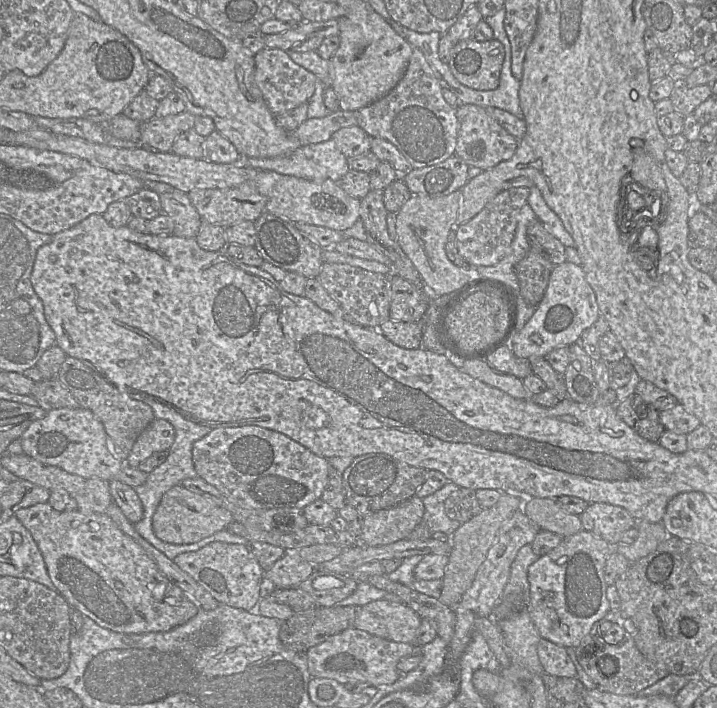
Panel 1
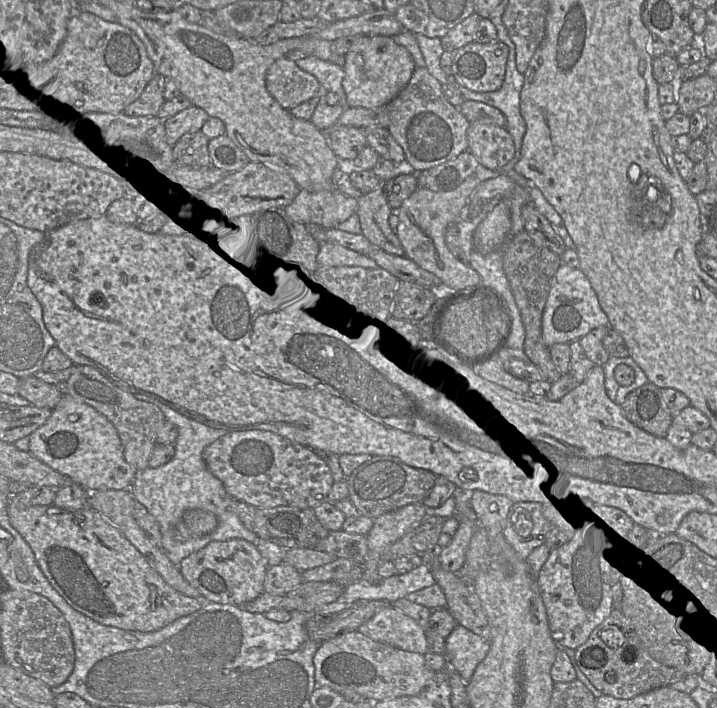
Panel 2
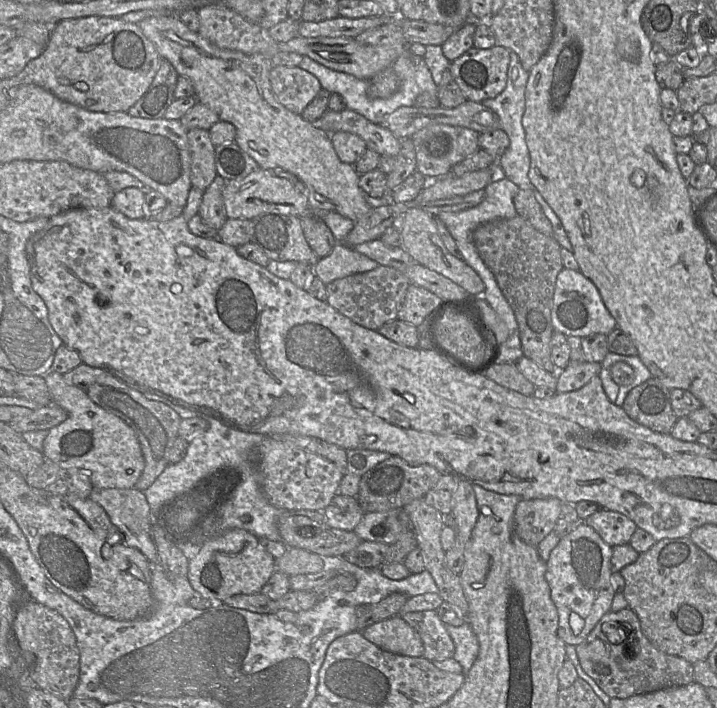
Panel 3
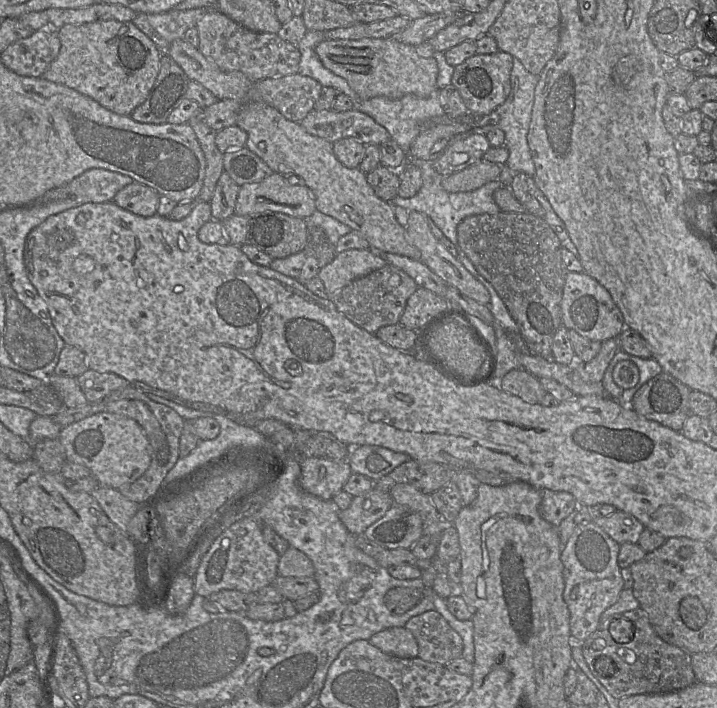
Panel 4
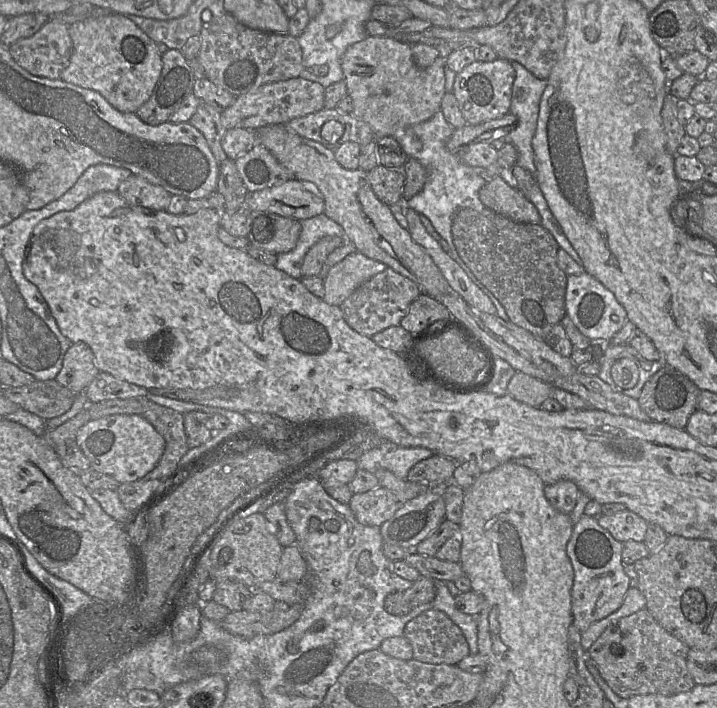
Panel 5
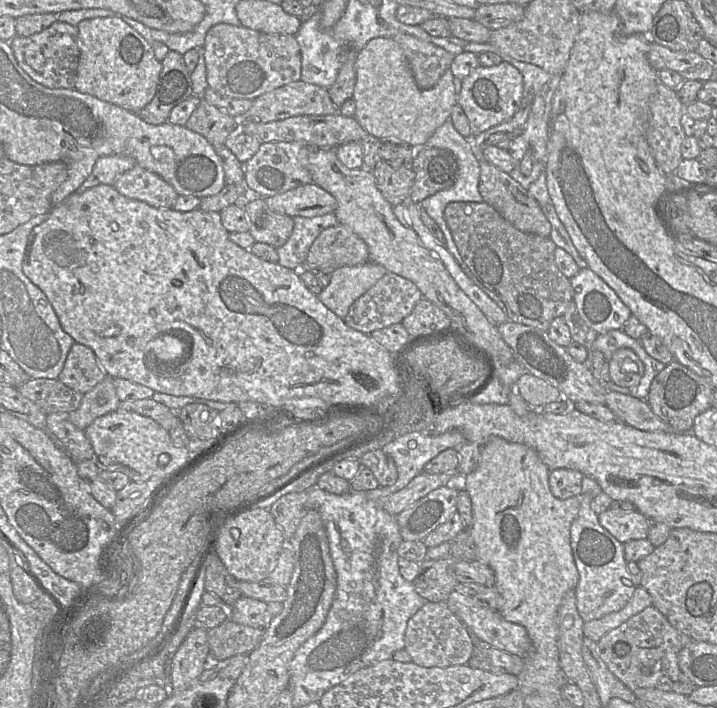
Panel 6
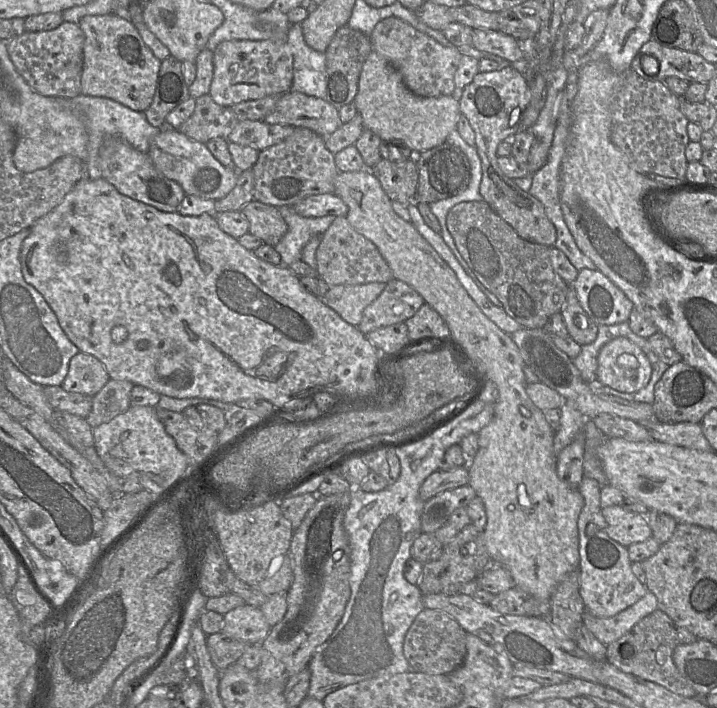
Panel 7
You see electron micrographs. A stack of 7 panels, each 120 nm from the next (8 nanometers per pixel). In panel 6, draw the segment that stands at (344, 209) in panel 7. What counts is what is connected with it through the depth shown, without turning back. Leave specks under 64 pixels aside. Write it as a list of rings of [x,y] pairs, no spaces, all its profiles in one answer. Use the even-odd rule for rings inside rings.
[[[311,183],[281,194],[264,198],[269,209],[290,217],[316,217],[334,213],[336,199],[318,185]]]

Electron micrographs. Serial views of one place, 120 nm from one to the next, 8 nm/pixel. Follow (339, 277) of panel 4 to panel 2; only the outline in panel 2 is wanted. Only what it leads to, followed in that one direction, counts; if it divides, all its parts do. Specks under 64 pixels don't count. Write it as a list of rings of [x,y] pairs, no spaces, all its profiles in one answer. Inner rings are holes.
[[[324,242],[318,253],[318,277],[320,272],[330,271],[339,267],[359,267],[375,269],[377,264],[366,255],[349,250],[339,244]]]

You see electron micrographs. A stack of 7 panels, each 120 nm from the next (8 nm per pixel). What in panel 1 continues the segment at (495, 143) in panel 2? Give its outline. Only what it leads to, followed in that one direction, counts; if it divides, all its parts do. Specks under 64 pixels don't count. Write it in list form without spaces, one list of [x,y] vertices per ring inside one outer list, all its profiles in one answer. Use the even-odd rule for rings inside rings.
[[[460,104],[456,107],[458,119],[458,136],[455,148],[455,155],[464,160],[468,166],[480,168],[485,171],[498,163],[512,158],[519,144],[519,140],[505,130],[492,116],[486,108],[473,104]]]

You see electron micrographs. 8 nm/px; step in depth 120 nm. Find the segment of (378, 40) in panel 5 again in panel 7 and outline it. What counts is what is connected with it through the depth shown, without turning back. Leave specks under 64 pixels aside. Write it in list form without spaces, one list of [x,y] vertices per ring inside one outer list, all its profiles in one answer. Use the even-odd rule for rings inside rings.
[[[372,52],[363,64],[357,95],[353,101],[357,112],[361,115],[364,128],[372,131],[381,140],[398,140],[406,144],[411,151],[421,152],[446,141],[452,130],[456,129],[461,115],[459,102],[453,95],[439,97],[421,97],[411,92],[405,85],[399,71],[377,52]]]

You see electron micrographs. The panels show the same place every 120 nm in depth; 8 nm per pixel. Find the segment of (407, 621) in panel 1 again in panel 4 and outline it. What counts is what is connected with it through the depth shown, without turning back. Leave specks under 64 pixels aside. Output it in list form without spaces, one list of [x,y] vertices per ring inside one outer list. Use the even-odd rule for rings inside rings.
[[[406,627],[387,628],[375,633],[368,641],[384,653],[392,656],[400,658],[418,657],[418,643]]]

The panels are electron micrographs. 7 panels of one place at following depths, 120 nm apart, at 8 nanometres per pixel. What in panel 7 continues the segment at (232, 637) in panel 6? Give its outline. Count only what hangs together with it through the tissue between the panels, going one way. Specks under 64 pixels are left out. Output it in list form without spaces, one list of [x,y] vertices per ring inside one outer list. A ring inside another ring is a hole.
[[[222,632],[207,635],[206,643],[211,661],[220,671],[236,663],[249,646],[247,643],[230,638]]]

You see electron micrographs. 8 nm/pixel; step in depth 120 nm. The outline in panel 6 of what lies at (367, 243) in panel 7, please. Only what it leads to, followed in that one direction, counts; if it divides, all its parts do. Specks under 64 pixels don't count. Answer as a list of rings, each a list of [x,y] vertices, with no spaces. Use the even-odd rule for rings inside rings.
[[[338,224],[324,229],[312,243],[306,263],[311,267],[319,267],[318,271],[331,275],[331,273],[343,266],[356,266],[370,261],[366,243],[354,234],[349,227]]]

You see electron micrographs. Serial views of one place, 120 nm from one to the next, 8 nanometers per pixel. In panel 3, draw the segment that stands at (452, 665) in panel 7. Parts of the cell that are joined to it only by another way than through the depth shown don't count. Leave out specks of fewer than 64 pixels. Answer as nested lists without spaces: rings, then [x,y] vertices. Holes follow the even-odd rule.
[[[436,610],[409,612],[402,618],[420,635],[424,645],[424,658],[430,661],[440,661],[453,657],[454,642]]]

